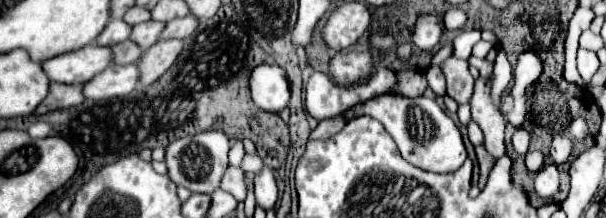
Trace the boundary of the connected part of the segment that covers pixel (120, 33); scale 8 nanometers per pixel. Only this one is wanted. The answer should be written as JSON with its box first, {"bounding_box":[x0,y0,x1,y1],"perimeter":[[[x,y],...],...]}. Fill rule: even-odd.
{"bounding_box":[97,20,133,46],"perimeter":[[[111,20],[107,24],[107,28],[103,30],[103,34],[97,38],[97,44],[99,46],[119,44],[119,42],[123,42],[123,40],[127,40],[131,36],[131,30],[133,30],[133,26],[129,26],[127,22],[123,22],[123,20]]]}

